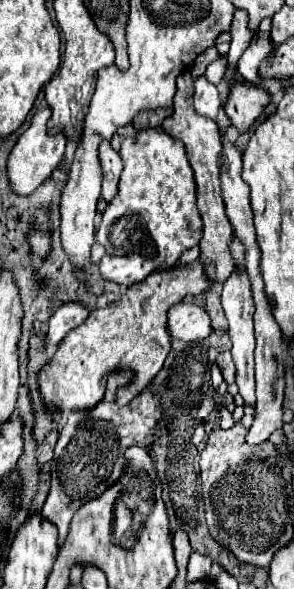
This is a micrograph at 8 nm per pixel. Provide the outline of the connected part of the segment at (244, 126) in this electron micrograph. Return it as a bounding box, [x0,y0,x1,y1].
[224,80,272,132]

